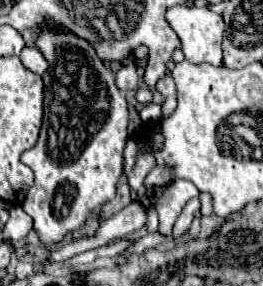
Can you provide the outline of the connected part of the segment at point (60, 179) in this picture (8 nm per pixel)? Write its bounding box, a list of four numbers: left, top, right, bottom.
[21,22,127,244]

